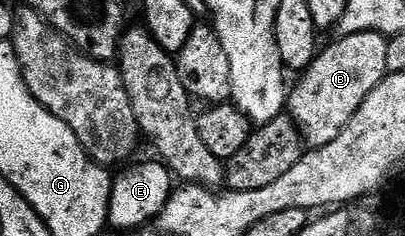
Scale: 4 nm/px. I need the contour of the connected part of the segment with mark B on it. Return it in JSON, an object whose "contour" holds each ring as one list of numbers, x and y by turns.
{"contour":[[359,32,336,40,320,50,307,70,298,76,299,84,296,87,294,84,287,96,286,110,299,126,304,144,311,149,337,141,353,113,361,109,361,101,365,101,389,74,385,65,389,58,388,36,380,32]]}

